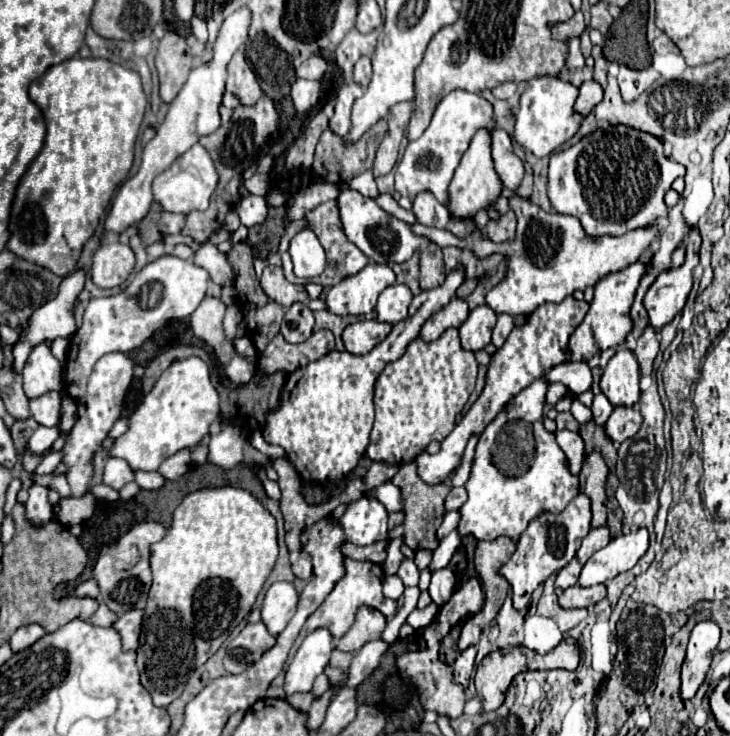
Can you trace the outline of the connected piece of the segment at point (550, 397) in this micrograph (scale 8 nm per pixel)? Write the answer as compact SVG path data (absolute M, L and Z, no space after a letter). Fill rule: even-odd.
M550 384L548 386L548 392L546 392L546 402L554 406L564 396L564 392L566 392L566 386L564 384Z

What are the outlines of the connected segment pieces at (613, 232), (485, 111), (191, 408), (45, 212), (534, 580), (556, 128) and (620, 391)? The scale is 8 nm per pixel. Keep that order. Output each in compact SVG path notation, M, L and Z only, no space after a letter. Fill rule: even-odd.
M614 126L614 130L606 132L598 128L590 136L584 136L578 144L570 146L568 150L556 152L550 156L550 170L548 170L548 198L556 212L576 216L590 236L620 236L634 228L650 226L656 218L666 216L664 194L670 190L672 182L678 176L684 176L684 166L670 162L662 154L662 140L632 130L626 126Z
M452 90L450 94L446 94L436 106L426 132L418 140L408 142L404 156L396 168L396 190L410 200L414 200L420 192L432 192L440 204L448 206L448 184L452 180L452 174L460 164L470 138L480 126L494 128L490 102L486 102L480 94L464 90Z
M192 356L174 362L128 418L128 430L114 440L110 456L122 458L136 470L158 470L160 464L182 448L192 448L208 434L208 426L218 418L218 392L210 382L208 366Z
M74 56L70 60L64 60L62 64L56 64L52 68L46 70L46 74L42 74L36 82L30 84L30 100L40 108L42 116L44 116L44 122L46 122L46 136L44 136L44 146L40 150L40 154L34 158L34 162L28 166L26 174L22 176L20 184L18 184L18 190L16 190L16 198L14 198L14 204L12 204L12 214L10 214L10 232L12 232L12 238L8 242L8 250L14 252L16 256L28 260L28 262L34 262L38 266L44 266L48 270L52 270L54 274L58 276L66 276L68 272L72 272L76 268L76 262L80 258L80 252L82 252L82 246L84 242L94 234L94 230L98 228L98 222L100 218L106 214L106 206L110 206L110 200L112 200L112 194L114 190L118 188L120 182L126 180L130 168L132 168L132 162L134 162L134 144L136 144L136 138L138 138L138 132L140 132L140 124L142 124L142 118L144 118L144 112L146 112L146 96L142 92L142 84L140 84L140 76L138 72L134 70L128 70L128 68L122 68L120 64L114 64L114 62L108 62L108 60L102 60L102 58L80 58L80 56Z
M576 496L564 512L560 514L540 514L534 518L526 532L520 536L516 544L516 552L512 558L502 566L502 576L512 586L512 600L516 610L522 610L530 602L530 594L554 572L562 570L580 548L580 542L590 532L590 498L588 496Z
M538 76L532 78L528 84L528 90L520 96L514 138L524 146L524 150L530 150L534 156L542 158L550 156L556 148L560 148L564 142L576 136L584 116L574 112L578 88L572 82L560 80L556 76Z
M618 350L606 364L600 388L612 406L636 406L640 398L640 368L630 350Z

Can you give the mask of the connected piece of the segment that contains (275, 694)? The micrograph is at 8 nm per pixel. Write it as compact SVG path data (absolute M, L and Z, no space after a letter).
M280 674L278 678L272 680L272 684L270 684L266 696L270 696L270 698L284 698L284 690L282 690L282 686L284 686L284 674Z

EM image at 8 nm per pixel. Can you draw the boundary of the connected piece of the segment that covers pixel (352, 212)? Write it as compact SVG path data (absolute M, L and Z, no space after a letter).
M342 192L338 196L340 220L344 224L344 232L350 242L354 242L368 258L378 264L386 262L406 262L414 250L420 248L422 238L412 234L410 226L398 220L392 214L386 214L372 198L364 198L360 192Z

